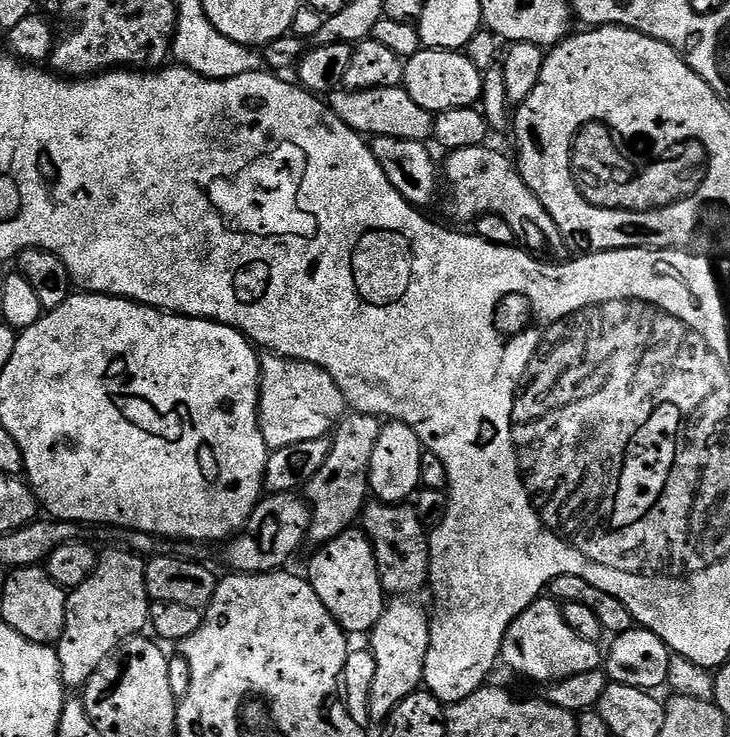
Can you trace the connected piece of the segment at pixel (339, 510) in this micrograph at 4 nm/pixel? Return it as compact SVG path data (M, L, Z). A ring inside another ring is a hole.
M353 411L351 414L345 415L331 433L330 454L326 458L326 462L322 462L322 470L318 470L318 474L314 474L314 478L310 478L310 482L304 485L302 489L303 499L312 509L312 521L308 527L308 540L311 543L314 542L313 545L329 544L334 538L341 536L343 532L349 531L355 525L352 524L355 520L357 523L361 519L362 513L370 500L368 467L370 466L370 458L374 454L374 442L378 442L381 427L381 417Z

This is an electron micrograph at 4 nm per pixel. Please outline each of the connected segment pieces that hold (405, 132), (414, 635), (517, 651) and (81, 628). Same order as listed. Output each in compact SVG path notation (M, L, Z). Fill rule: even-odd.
M402 86L399 88L375 88L361 92L337 90L327 97L326 103L335 116L342 122L346 122L346 126L350 126L365 138L385 136L395 140L418 140L421 142L433 139L433 113L422 110L422 106L418 106L418 102L414 102L414 98L410 98L410 94Z
M412 598L387 601L382 618L370 633L370 651L374 654L374 686L370 686L372 720L387 721L391 712L424 683L424 663L430 646L430 616Z
M541 598L535 600L518 619L508 628L508 632L504 635L502 642L502 664L508 668L513 668L520 676L525 676L528 680L544 680L543 682L551 682L553 680L565 680L574 674L586 674L586 670L594 670L600 668L602 664L602 652L598 649L597 641L587 640L578 634L574 634L574 630L570 630L570 626L566 626L566 618L564 617L564 609L557 601L551 598Z
M127 547L112 548L97 559L90 578L67 593L66 626L60 643L55 645L65 689L83 689L88 679L108 663L109 656L121 644L132 636L141 635L149 627L150 601L145 563L143 555Z

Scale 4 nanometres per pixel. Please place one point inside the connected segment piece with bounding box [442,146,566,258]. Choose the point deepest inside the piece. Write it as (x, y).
(485, 179)

